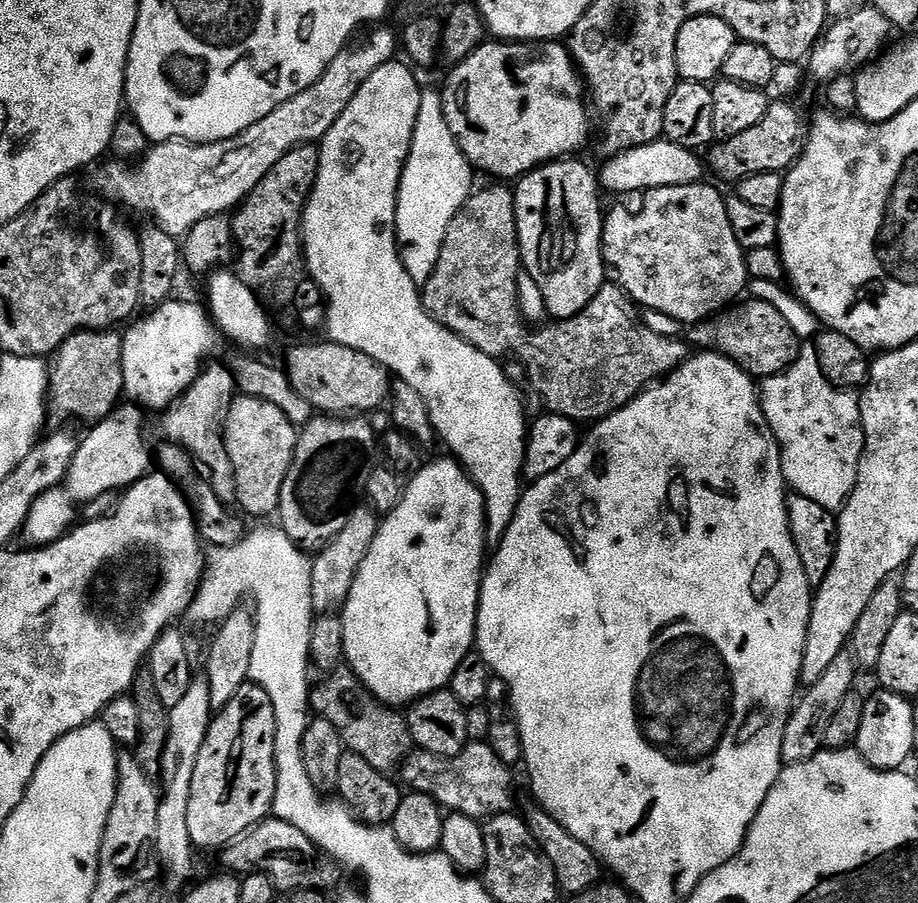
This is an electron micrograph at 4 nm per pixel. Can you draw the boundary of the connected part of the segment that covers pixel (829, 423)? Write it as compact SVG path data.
M801 354L784 372L764 378L759 385L758 395L766 422L780 446L780 465L784 471L785 485L795 495L810 498L810 502L818 502L818 506L823 508L843 508L856 485L858 466L864 449L859 395L855 391L844 391L832 386L823 376L815 354Z

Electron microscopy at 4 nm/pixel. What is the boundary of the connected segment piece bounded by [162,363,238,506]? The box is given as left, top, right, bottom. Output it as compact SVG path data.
M209 363L196 381L185 390L184 395L163 413L164 432L169 441L181 444L210 473L214 494L225 506L233 505L236 499L236 471L230 462L230 454L224 449L222 425L228 407L238 395L236 377L220 364Z

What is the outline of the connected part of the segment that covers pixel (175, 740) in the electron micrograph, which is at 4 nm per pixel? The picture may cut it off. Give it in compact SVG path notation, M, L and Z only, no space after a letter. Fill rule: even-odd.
M193 677L182 701L169 709L168 721L170 734L166 738L166 750L160 763L159 779L162 784L162 795L158 806L158 834L156 835L156 852L172 867L172 872L182 879L192 876L192 852L194 845L190 838L190 826L186 826L186 814L190 802L190 782L194 782L194 766L198 762L198 750L206 742L206 734L212 723L214 709L210 702L210 688L207 677Z

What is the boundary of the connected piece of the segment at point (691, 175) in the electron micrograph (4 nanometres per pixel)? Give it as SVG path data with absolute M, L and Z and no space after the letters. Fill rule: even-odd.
M667 138L655 140L653 144L638 146L626 150L617 156L609 156L603 162L604 169L599 169L598 180L612 192L637 192L643 194L650 188L699 184L705 179L706 168L695 151L674 144ZM705 172L705 176L704 176Z

